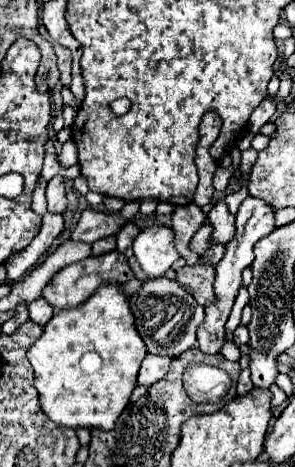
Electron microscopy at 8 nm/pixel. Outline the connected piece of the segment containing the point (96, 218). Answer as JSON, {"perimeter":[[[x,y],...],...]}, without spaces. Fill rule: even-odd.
{"perimeter":[[[125,202],[123,210],[117,216],[85,208],[81,212],[81,218],[79,218],[75,230],[71,232],[71,240],[93,244],[95,240],[101,240],[101,238],[107,238],[107,236],[119,232],[119,228],[127,220],[131,220],[137,212],[139,212],[139,202]]]}

